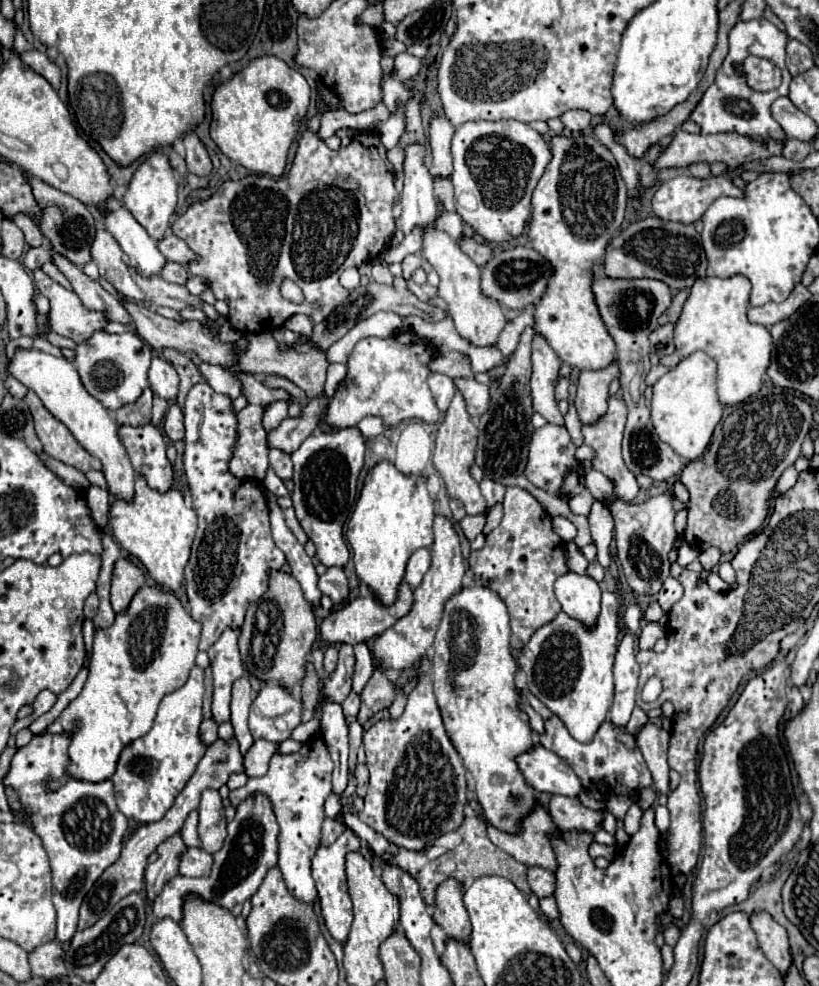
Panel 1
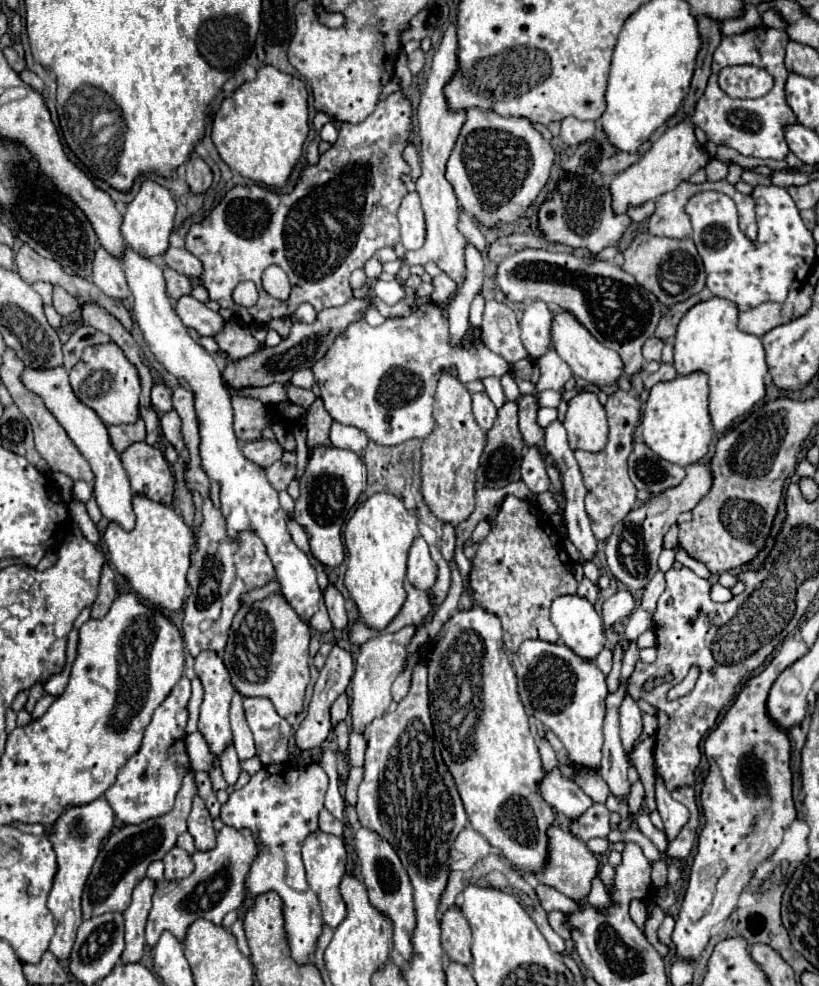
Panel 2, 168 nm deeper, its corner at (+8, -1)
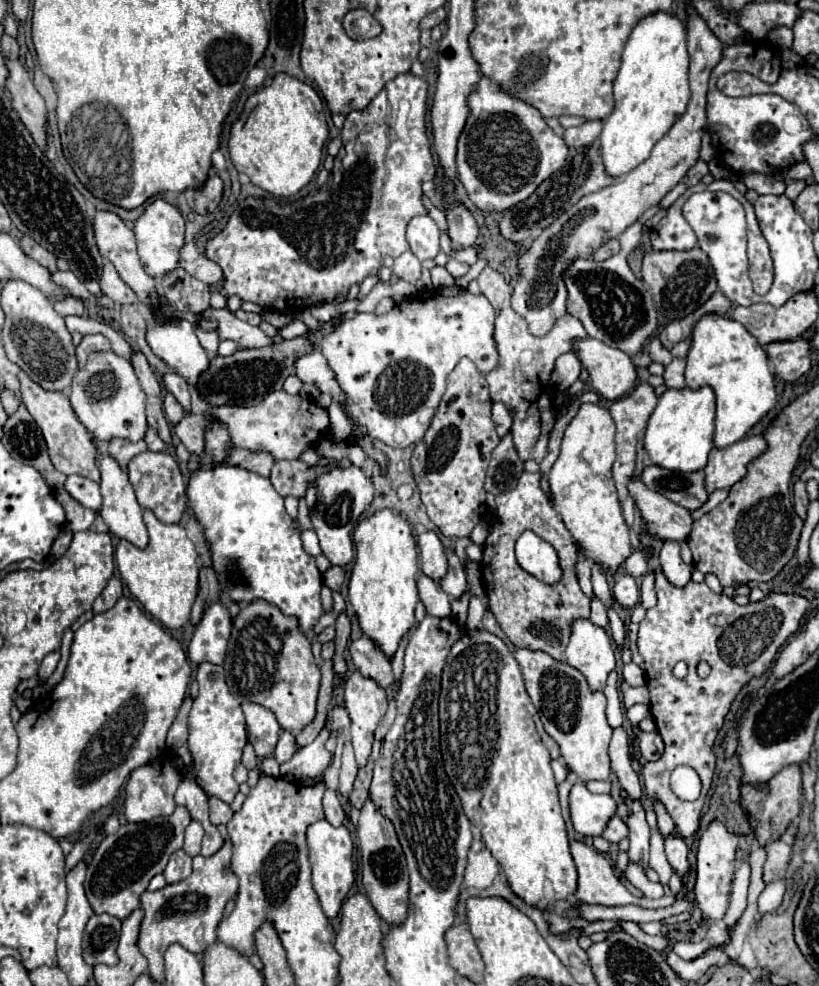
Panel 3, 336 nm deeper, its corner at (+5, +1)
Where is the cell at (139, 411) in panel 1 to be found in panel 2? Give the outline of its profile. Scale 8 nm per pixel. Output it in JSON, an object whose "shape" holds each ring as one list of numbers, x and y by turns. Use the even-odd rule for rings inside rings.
{"shape":[[137,418,133,424,117,424,117,426,107,426,111,444,117,452,123,452,129,444,145,440,145,424,143,418]]}

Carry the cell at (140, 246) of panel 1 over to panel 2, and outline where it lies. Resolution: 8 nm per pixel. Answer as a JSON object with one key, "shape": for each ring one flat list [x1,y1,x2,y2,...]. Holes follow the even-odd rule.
{"shape":[[125,246,121,260,129,288,135,298,133,316,145,340,149,342,151,352,173,376,187,382,195,392,195,410,201,432,201,444,199,444,201,466,211,480,221,482,221,512,227,520,229,536,235,536,239,530,247,528,259,534,259,538,267,546,269,558,273,560,275,578,281,584,281,594,287,598,287,602,295,608,295,612,303,620,309,620,317,612,319,600,323,596,315,578,315,570,307,554,293,544,287,532,285,510,279,504,277,490,269,484,263,468,257,468,257,464,245,460,239,448,239,440,233,432,231,396,225,388,225,382,221,380,221,372,213,356,187,334,187,328,175,314,171,298,165,292,165,278,161,264,155,260,145,260,145,256,133,252,133,248,129,246]]}

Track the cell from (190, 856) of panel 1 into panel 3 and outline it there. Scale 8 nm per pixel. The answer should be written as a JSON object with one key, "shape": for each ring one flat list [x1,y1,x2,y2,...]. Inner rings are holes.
{"shape":[[178,850,176,854,172,854,166,870,164,870,164,878,168,884,176,884,182,882,184,878,188,878,192,874,192,858,184,852]]}

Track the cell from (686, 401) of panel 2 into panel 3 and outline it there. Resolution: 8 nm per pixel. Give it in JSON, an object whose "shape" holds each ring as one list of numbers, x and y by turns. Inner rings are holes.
{"shape":[[704,386,700,390,666,390,654,414,648,420,644,448,650,460,666,470,676,472,696,472,702,470,708,462,708,454,714,448,714,418,716,418,716,398,712,388]]}

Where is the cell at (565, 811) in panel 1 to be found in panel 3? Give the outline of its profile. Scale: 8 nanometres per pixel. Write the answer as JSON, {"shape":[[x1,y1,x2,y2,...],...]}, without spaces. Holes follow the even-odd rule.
{"shape":[[614,816,612,820,610,820,610,824,608,824,608,828,604,830,604,834,602,834,608,842,612,842,612,844,618,844,622,838,626,838,628,836,628,826,626,826,626,822,622,820,622,818,618,818,618,816]]}

